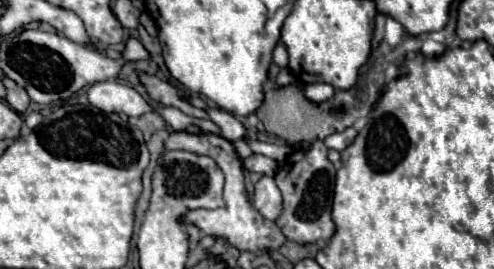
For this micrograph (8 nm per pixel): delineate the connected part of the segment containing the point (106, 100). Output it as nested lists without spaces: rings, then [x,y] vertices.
[[[106,80],[90,86],[88,100],[92,106],[104,112],[124,112],[128,116],[142,116],[156,110],[134,88],[118,84],[116,80]]]

